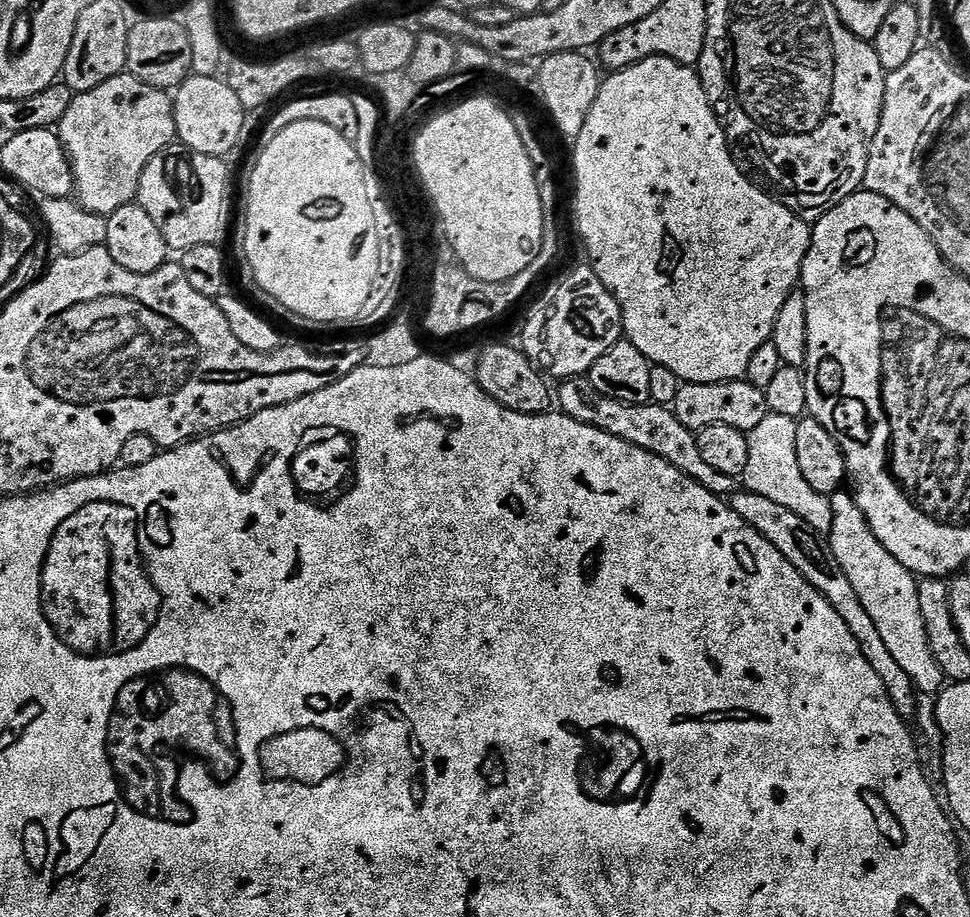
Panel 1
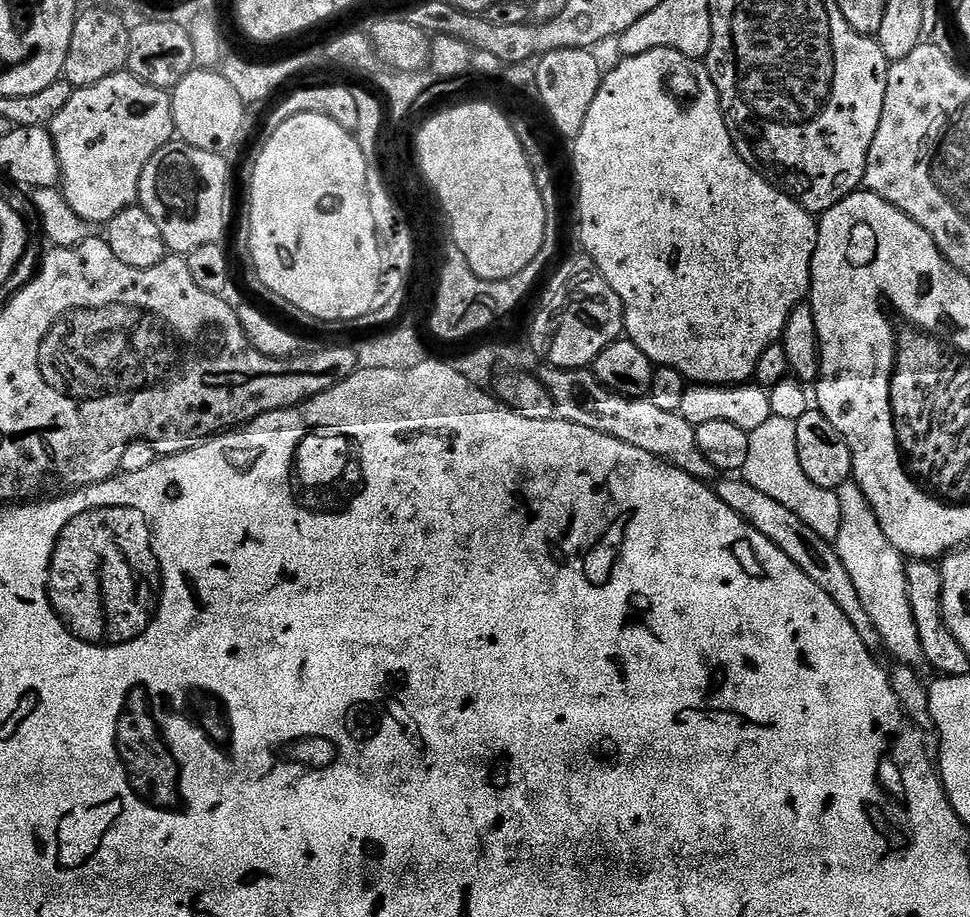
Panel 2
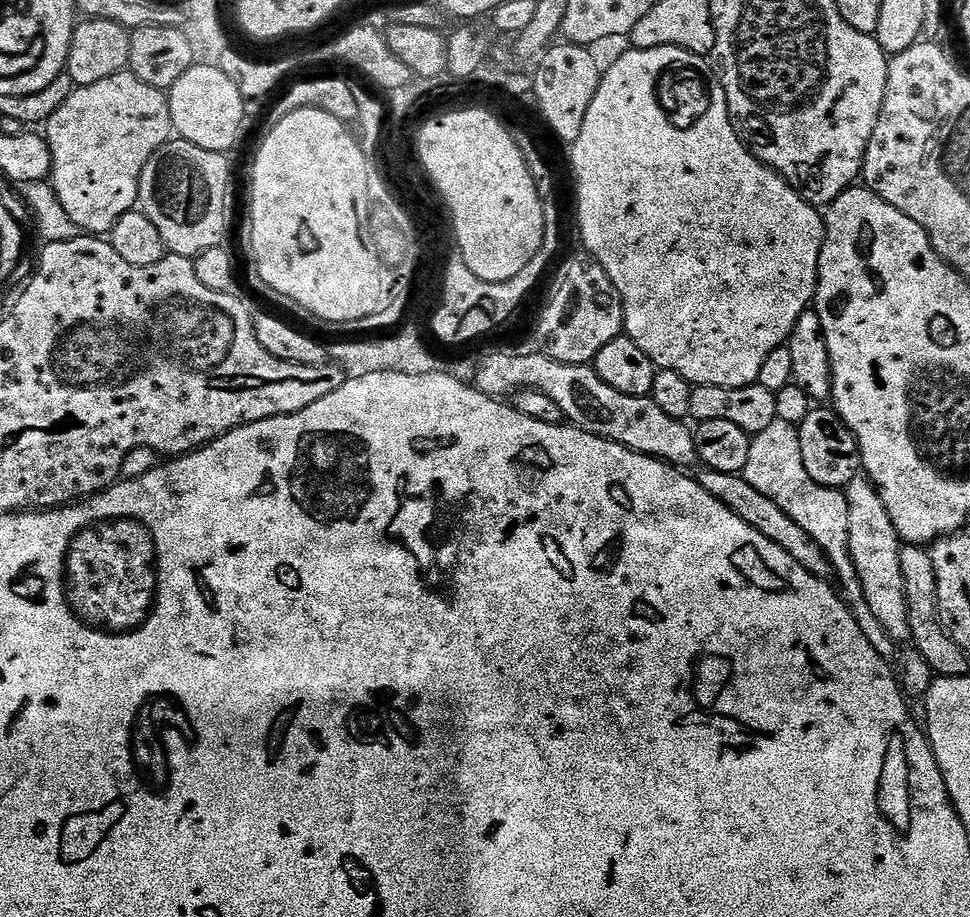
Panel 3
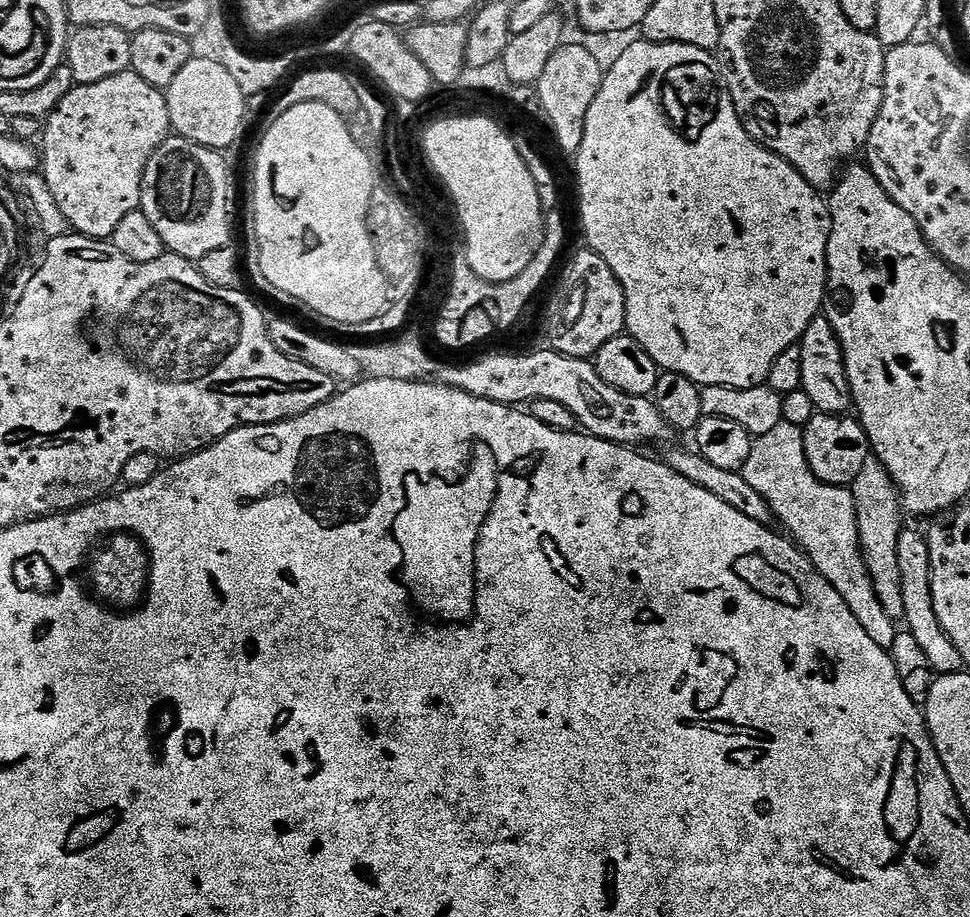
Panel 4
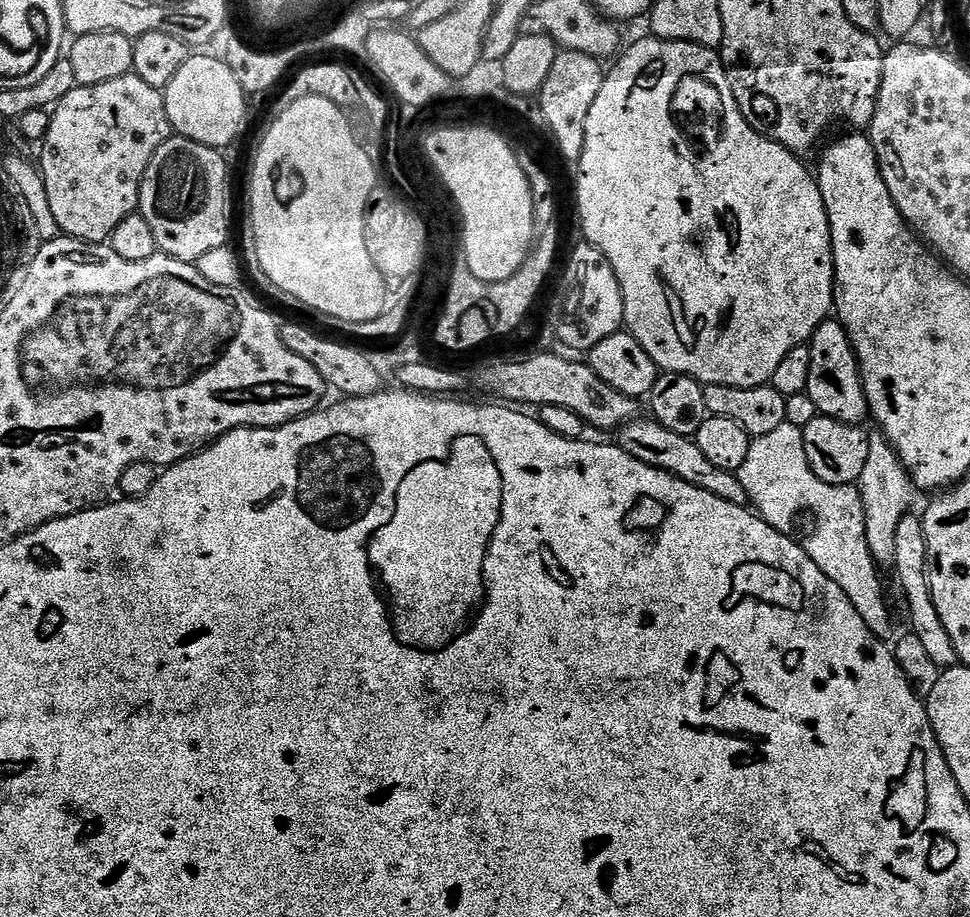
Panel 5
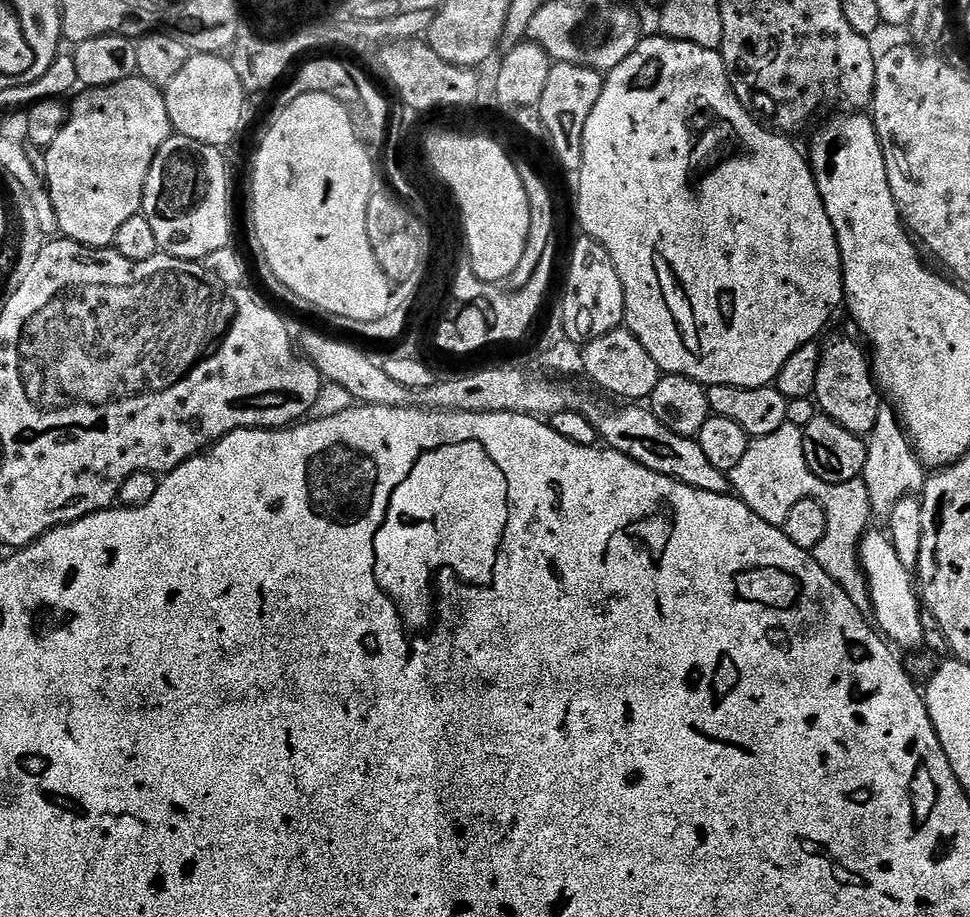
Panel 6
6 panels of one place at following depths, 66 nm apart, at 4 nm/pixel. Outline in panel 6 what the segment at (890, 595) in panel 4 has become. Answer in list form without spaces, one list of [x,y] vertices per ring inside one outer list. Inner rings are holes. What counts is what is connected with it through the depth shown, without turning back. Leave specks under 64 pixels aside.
[[[882,406],[878,410],[878,422],[874,422],[874,430],[866,437],[866,466],[863,482],[870,494],[873,513],[877,517],[887,517],[902,498],[923,493],[926,469],[920,457],[916,455],[912,441],[908,439],[907,431],[902,427],[902,421],[896,414],[895,407]]]

